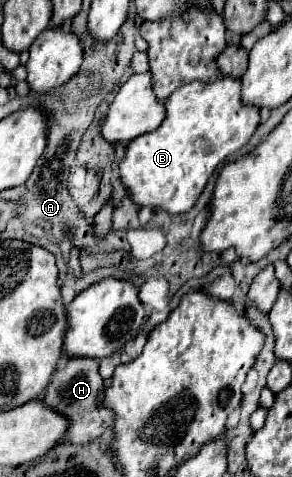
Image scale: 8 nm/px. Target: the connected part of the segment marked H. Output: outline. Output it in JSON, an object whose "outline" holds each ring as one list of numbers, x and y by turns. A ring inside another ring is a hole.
{"outline":[[84,357,84,359,68,359,54,371,42,401,46,407,54,409,56,413,68,419,68,431,64,435,64,441,74,445,86,445,98,439,114,423,114,413,102,407,102,395,104,395,104,379,98,373,98,361]]}

